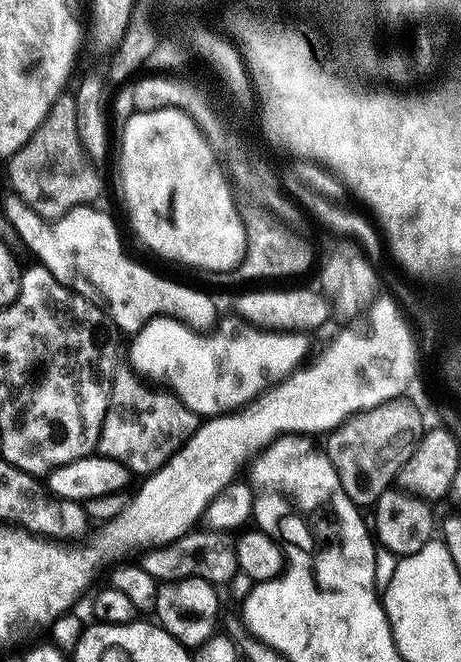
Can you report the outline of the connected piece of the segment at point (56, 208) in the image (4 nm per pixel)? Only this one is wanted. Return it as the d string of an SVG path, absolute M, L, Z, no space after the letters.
M61 94L50 106L42 126L34 130L34 134L23 144L16 153L8 157L8 180L12 183L11 191L19 196L22 202L28 204L28 208L36 211L38 215L47 220L56 220L66 215L75 207L91 205L100 196L100 176L95 172L93 161L88 159L86 150L80 141L78 134L78 106L76 97L72 94Z

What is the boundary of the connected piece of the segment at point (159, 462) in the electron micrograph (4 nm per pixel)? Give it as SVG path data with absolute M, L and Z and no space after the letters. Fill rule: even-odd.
M148 382L136 383L140 384L113 383L106 418L102 422L102 430L96 443L96 452L114 462L122 462L122 466L126 466L129 472L143 478L157 472L196 433L202 420L196 413L190 411L173 392L161 390Z

